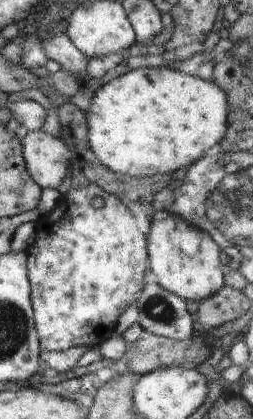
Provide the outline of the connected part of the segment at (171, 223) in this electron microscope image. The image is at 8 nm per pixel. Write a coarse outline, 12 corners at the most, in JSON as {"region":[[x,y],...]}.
{"region":[[181,216],[151,218],[149,270],[200,302],[224,286],[221,249]]}

